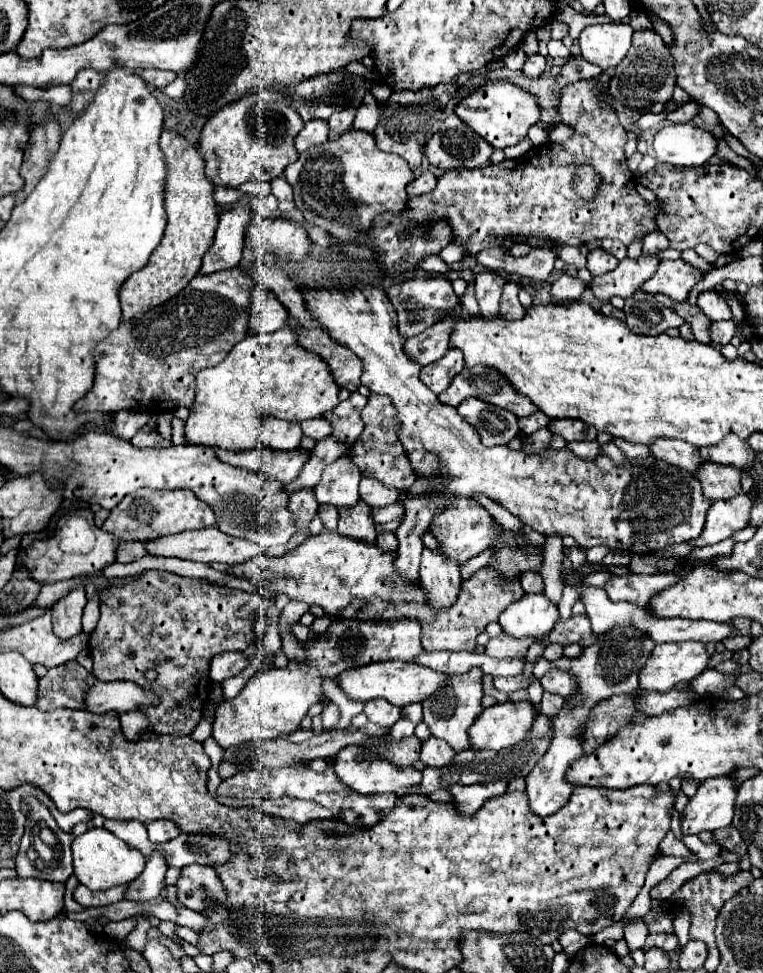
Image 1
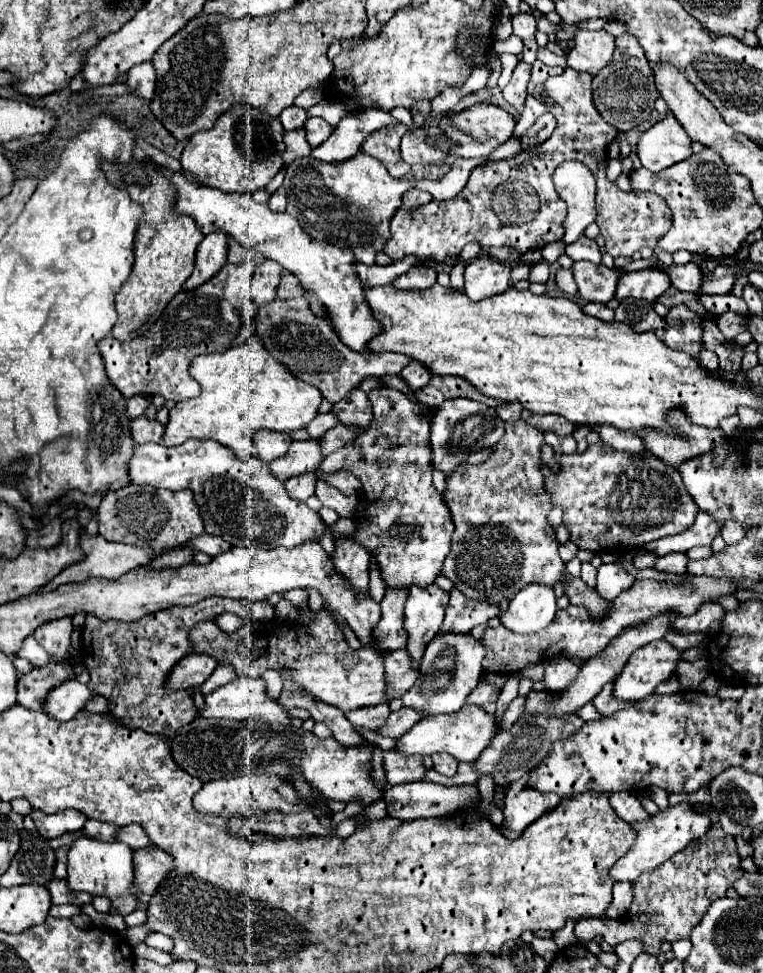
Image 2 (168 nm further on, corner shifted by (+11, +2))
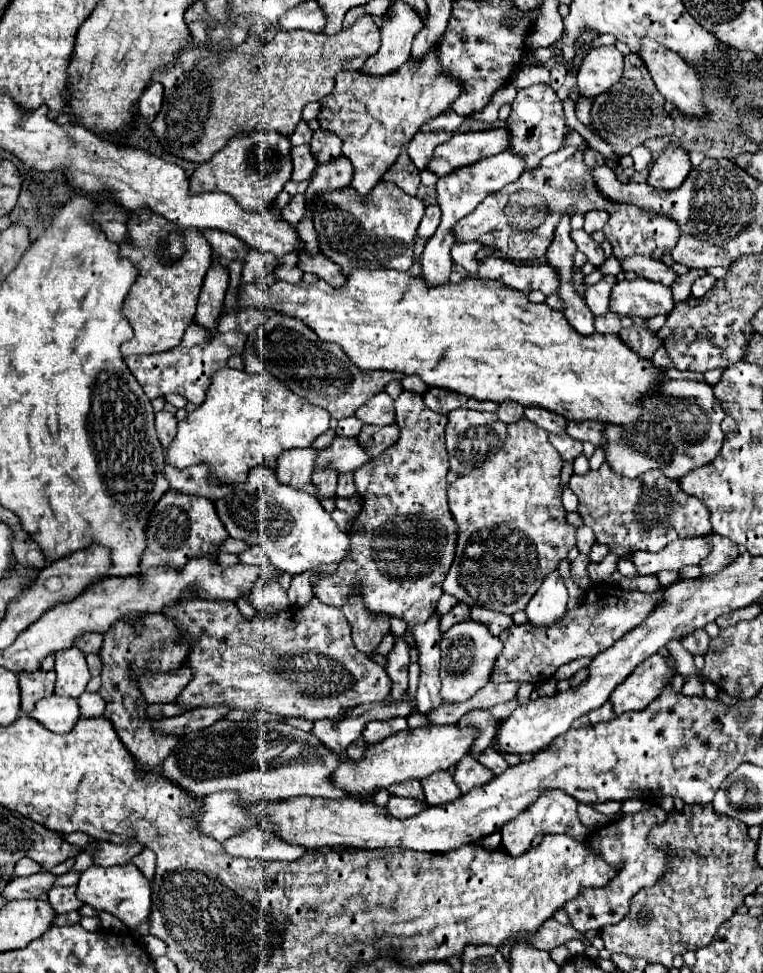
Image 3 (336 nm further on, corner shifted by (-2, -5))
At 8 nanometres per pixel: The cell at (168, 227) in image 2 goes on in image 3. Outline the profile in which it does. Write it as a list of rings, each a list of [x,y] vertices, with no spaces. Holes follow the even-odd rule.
[[[149,208],[129,212],[127,232],[129,232],[127,240],[119,244],[121,254],[135,264],[139,276],[131,286],[123,304],[123,314],[129,318],[135,336],[121,346],[121,352],[129,356],[171,350],[181,342],[185,328],[193,322],[197,296],[213,258],[211,244],[207,242],[207,238],[199,228],[177,228],[173,222],[151,212]],[[171,232],[179,234],[185,244],[183,254],[175,260],[165,258],[165,248]]]

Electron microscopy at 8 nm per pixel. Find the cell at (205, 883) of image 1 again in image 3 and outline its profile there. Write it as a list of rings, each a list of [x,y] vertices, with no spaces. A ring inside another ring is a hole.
[[[145,848],[145,850],[143,850],[143,854],[135,856],[131,862],[133,862],[141,872],[143,872],[143,876],[145,876],[147,880],[153,880],[153,876],[155,876],[155,862],[157,862],[157,858],[155,858],[155,852],[153,852],[153,850]]]

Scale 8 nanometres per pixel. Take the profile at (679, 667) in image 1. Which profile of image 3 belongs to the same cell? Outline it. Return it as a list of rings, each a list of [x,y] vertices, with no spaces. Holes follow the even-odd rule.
[[[653,654],[651,658],[641,662],[623,684],[617,686],[609,700],[613,702],[617,714],[645,710],[663,692],[671,678],[673,668],[669,666],[667,658]]]

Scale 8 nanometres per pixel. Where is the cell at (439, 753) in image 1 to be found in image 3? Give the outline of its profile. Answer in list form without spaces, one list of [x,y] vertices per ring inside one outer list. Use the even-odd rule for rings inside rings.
[[[467,756],[467,758],[461,758],[459,766],[455,766],[453,778],[455,778],[459,790],[467,792],[467,790],[471,790],[475,786],[487,784],[493,778],[493,772],[487,770],[485,766],[481,766],[475,758]]]

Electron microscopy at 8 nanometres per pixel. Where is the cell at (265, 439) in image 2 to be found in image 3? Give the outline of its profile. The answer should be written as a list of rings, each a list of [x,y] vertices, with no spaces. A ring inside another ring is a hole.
[[[295,448],[295,450],[285,450],[279,456],[277,462],[277,478],[279,482],[315,494],[315,486],[311,484],[311,474],[315,466],[315,456],[317,452],[313,448]]]

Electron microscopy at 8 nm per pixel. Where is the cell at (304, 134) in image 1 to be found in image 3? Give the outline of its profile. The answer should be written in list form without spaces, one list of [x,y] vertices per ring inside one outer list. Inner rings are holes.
[[[309,144],[293,146],[291,156],[293,156],[293,176],[291,176],[291,180],[311,180],[311,174],[315,172],[317,164],[315,164],[315,158],[311,158]]]

